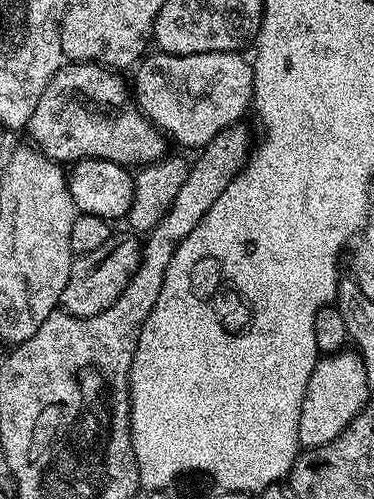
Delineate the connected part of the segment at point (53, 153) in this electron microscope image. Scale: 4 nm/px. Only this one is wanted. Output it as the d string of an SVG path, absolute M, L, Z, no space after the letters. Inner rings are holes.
M66 62L51 77L47 89L43 89L43 97L39 97L39 105L35 105L35 113L29 119L27 134L38 151L48 159L65 165L72 165L78 159L102 159L119 163L123 167L132 168L133 163L144 165L155 163L167 154L166 136L137 108L136 102L130 101L131 87L128 82L120 79L116 70L103 67L99 63Z

